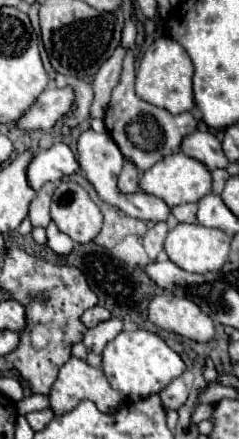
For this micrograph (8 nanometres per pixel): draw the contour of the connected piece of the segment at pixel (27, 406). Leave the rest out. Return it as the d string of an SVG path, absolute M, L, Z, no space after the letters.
M32 393L32 395L18 401L18 413L20 415L28 415L32 411L42 411L42 409L48 409L48 397L46 395Z

